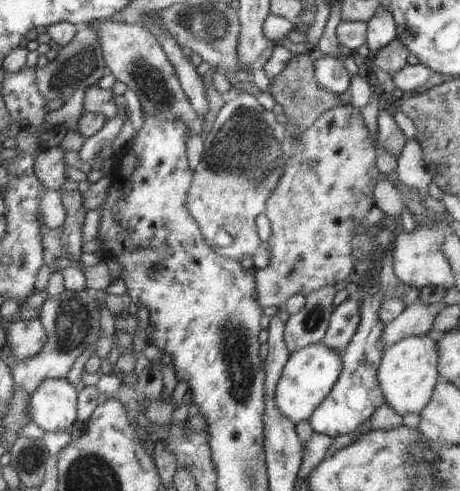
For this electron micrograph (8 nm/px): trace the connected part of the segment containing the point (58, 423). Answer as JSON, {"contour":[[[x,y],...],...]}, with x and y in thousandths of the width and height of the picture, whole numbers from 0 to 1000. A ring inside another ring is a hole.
{"contour":[[[143,772],[89,776],[63,817],[72,862],[102,880],[157,876],[167,857],[170,800]]]}

